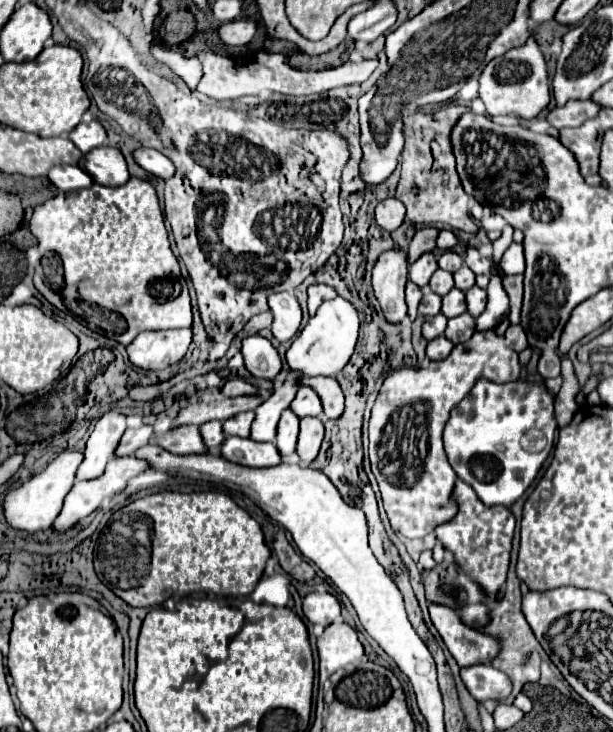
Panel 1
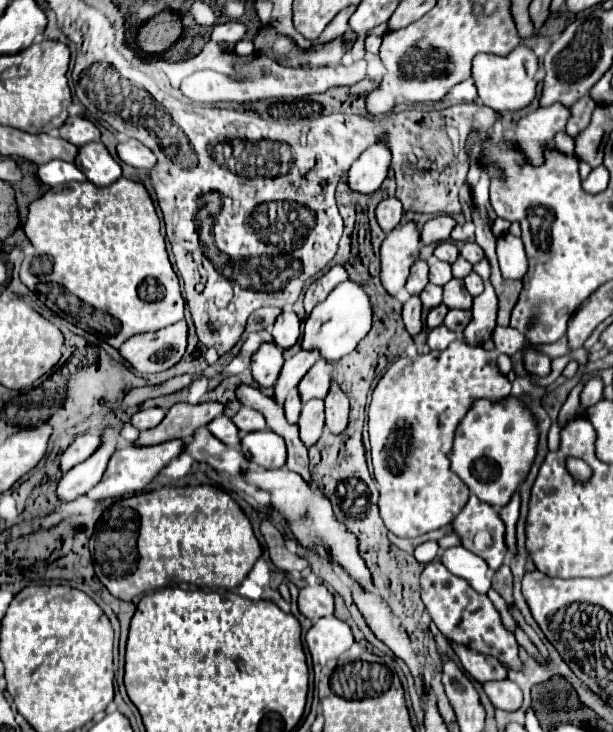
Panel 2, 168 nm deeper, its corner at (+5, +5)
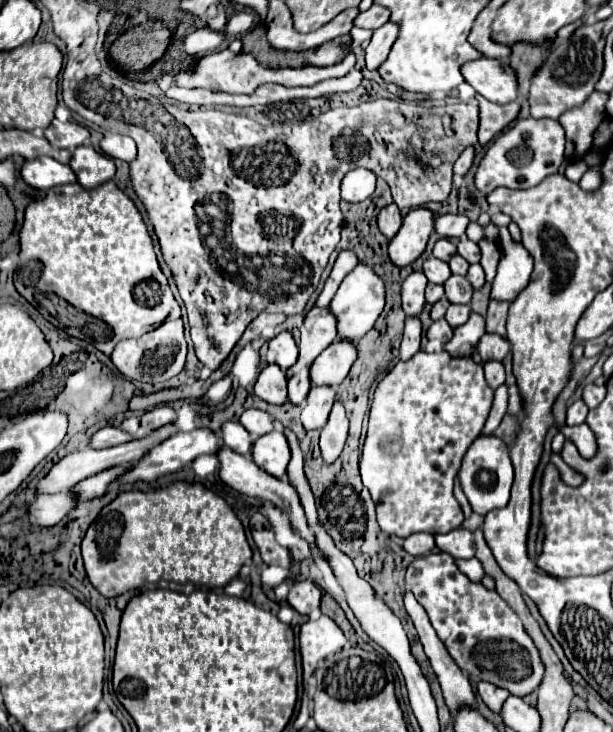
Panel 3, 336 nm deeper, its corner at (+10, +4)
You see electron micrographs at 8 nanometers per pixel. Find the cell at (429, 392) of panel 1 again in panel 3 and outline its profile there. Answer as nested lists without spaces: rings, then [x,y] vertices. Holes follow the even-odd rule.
[[[416,353],[410,361],[398,361],[392,371],[378,383],[370,409],[368,433],[360,457],[360,475],[376,505],[378,525],[382,531],[408,537],[412,533],[448,533],[462,525],[464,515],[452,493],[456,473],[470,443],[480,435],[494,391],[484,379],[482,365],[470,357],[450,357],[448,353]]]

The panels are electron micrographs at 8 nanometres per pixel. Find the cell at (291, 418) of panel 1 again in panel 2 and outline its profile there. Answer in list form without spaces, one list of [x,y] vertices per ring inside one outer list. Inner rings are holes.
[[[293,388],[293,392],[289,392],[287,400],[285,400],[285,418],[289,424],[297,424],[299,420],[299,412],[301,412],[301,400],[297,394],[297,388]]]

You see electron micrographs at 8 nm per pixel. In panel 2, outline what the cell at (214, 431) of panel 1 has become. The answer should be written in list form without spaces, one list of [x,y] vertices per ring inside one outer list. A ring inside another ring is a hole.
[[[217,416],[207,424],[207,430],[223,444],[229,444],[229,448],[239,448],[239,430],[231,422],[231,418]]]

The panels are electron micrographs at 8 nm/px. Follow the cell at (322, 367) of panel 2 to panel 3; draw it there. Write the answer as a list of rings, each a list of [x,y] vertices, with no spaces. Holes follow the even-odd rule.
[[[336,339],[312,363],[312,383],[338,387],[358,357],[358,343]]]

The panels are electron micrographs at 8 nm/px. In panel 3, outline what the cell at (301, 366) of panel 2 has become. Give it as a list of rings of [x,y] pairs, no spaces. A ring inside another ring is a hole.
[[[312,307],[304,319],[300,333],[302,333],[298,341],[300,357],[296,365],[288,369],[286,373],[288,377],[292,377],[292,373],[298,373],[304,365],[310,365],[322,353],[322,349],[326,349],[338,337],[336,317],[330,311],[330,307]]]

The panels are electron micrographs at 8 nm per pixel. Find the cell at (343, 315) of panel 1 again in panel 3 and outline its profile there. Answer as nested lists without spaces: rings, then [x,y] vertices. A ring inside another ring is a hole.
[[[358,263],[342,281],[336,297],[332,299],[332,313],[336,313],[336,319],[340,321],[340,337],[348,337],[348,341],[358,341],[364,333],[368,333],[376,319],[380,317],[386,303],[384,293],[384,281],[380,275],[374,273],[374,269],[366,263]]]

